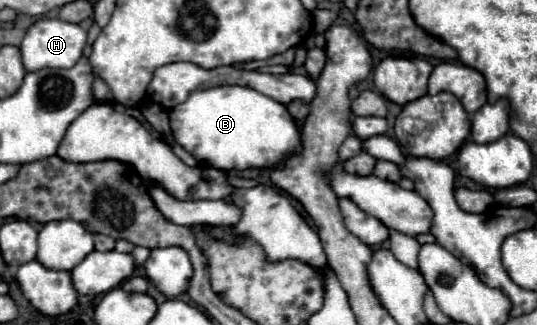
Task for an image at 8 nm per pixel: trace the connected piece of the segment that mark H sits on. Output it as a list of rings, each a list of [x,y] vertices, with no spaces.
[[[42,18],[28,28],[28,32],[22,40],[20,52],[22,52],[24,68],[28,72],[36,72],[42,68],[70,68],[70,66],[74,66],[80,60],[84,46],[86,46],[86,32],[78,24],[62,22],[58,18]]]

